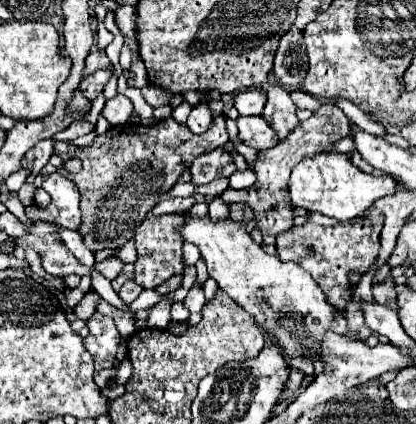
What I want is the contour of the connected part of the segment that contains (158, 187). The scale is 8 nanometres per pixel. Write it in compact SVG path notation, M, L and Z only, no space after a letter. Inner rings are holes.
M216 115L202 135L194 135L186 125L170 117L154 125L116 125L104 135L98 135L86 149L74 147L72 143L56 143L56 155L64 159L80 157L84 163L84 171L72 175L72 181L80 189L82 223L78 233L82 235L84 245L92 253L122 247L134 237L148 211L178 183L180 175L190 169L190 163L198 155L226 143L228 133L222 115Z

